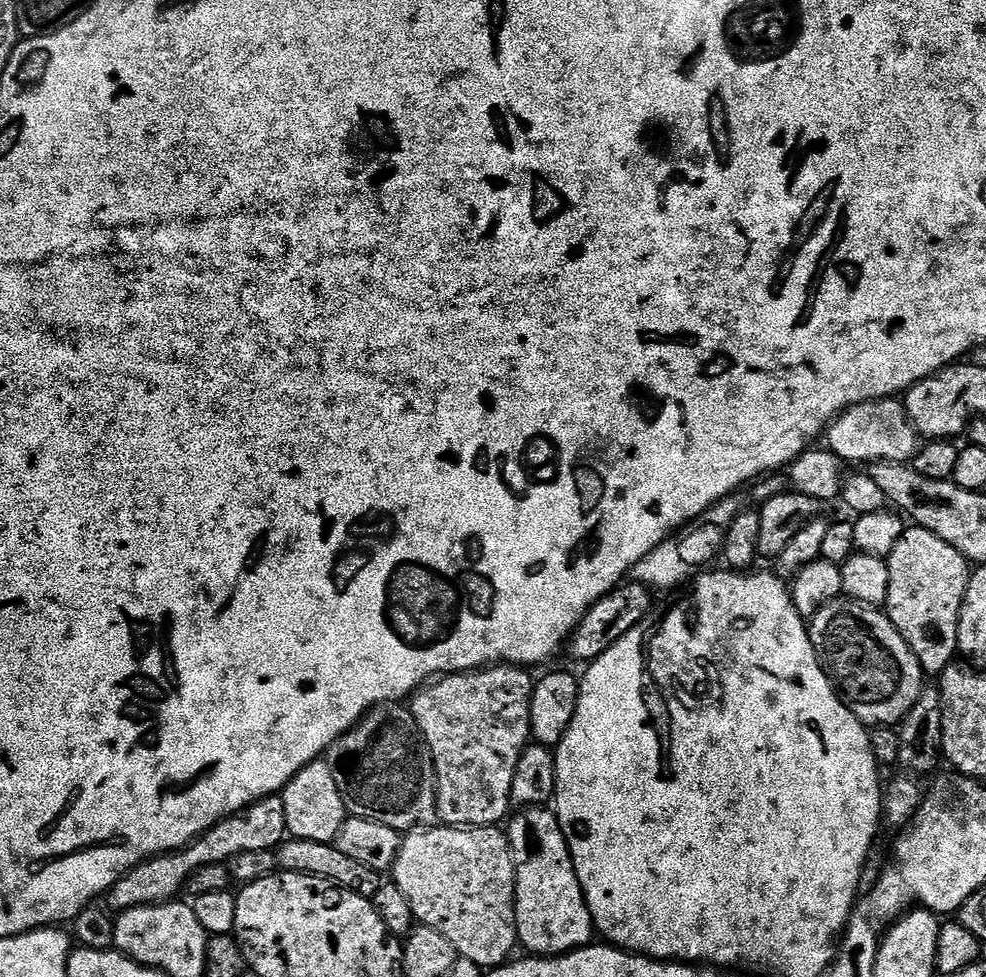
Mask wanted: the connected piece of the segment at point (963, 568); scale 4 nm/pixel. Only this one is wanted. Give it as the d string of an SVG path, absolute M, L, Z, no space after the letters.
M915 526L905 527L902 538L898 538L898 546L887 556L890 570L890 590L886 611L890 622L902 634L906 646L914 650L925 673L939 674L951 668L958 656L958 618L962 610L962 602L966 598L966 586L970 575L970 561L950 542L942 542L938 534L930 534L930 530Z

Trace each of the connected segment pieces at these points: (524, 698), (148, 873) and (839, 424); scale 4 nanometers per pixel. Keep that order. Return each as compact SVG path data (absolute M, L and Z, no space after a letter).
M499 663L474 672L444 674L435 682L425 683L411 697L410 711L434 758L436 814L445 825L486 828L499 825L499 820L503 821L509 815L514 770L518 766L518 758L522 758L524 749L532 740L530 698L534 676L528 672L531 671L524 666Z
M277 794L255 800L249 808L243 808L241 812L226 817L186 847L179 848L176 852L166 852L162 856L153 856L151 860L143 860L137 868L131 868L125 876L118 878L118 882L114 882L114 886L108 888L107 907L113 913L119 914L134 906L175 901L179 897L176 895L185 891L194 870L211 864L223 864L246 850L279 849L287 836L283 795Z
M889 398L887 400L871 400L870 402L866 402L865 404L855 404L852 408L847 408L845 412L840 413L839 416L836 417L835 420L832 421L831 424L828 425L826 429L826 441L828 440L827 447L831 449L831 451L835 452L837 456L840 457L841 461L848 462L848 460L853 460L854 463L860 464L863 460L868 460L867 462L875 462L878 460L889 460L890 462L898 462L899 464L907 464L909 461L915 457L918 449L921 447L922 440L918 435L916 428L910 422L910 418L908 417L908 412L905 410L903 403L899 399Z

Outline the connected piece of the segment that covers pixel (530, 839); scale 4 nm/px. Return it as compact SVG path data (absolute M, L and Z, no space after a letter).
M537 806L517 813L507 821L506 835L516 871L519 947L532 956L565 956L567 952L587 948L594 940L592 915L555 811L548 806Z

